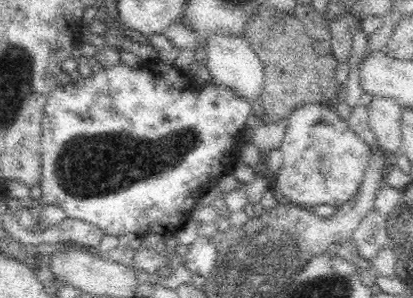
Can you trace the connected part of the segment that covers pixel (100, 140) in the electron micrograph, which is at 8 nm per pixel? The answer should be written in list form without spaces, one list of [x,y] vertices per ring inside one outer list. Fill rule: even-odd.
[[[158,60],[142,62],[137,69],[120,62],[107,70],[96,72],[87,78],[74,79],[72,83],[58,86],[51,91],[46,102],[41,127],[41,181],[42,197],[39,204],[58,206],[66,219],[76,219],[98,227],[105,235],[116,237],[133,233],[141,238],[151,239],[148,233],[150,223],[180,223],[184,225],[191,218],[197,202],[204,196],[208,187],[218,184],[218,180],[230,174],[232,166],[240,161],[239,150],[246,119],[252,115],[252,106],[234,92],[216,84],[208,83],[203,91],[195,80],[180,70],[175,64],[165,65]]]

